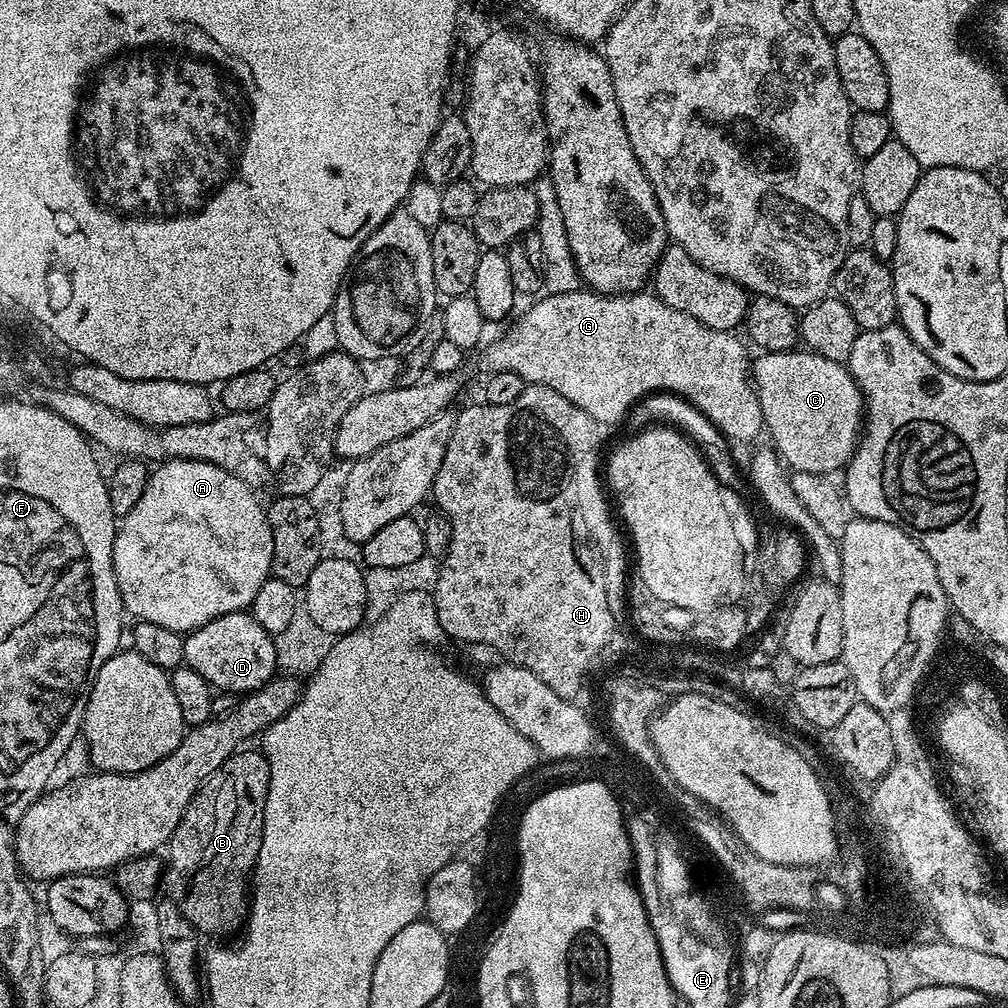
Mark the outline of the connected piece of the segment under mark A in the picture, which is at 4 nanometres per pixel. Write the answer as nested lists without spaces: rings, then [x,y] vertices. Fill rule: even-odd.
[[[165,460],[157,463],[151,469],[146,490],[142,490],[142,498],[138,498],[134,510],[130,510],[130,514],[126,514],[119,521],[114,538],[114,554],[112,555],[114,578],[118,582],[125,613],[129,617],[136,616],[132,618],[137,621],[154,622],[158,626],[166,626],[166,630],[187,634],[222,614],[251,609],[254,594],[258,594],[262,582],[266,582],[272,576],[272,555],[274,554],[274,538],[270,530],[268,514],[265,505],[263,503],[260,505],[260,500],[255,495],[259,496],[244,481],[234,478],[218,466],[201,460]]]

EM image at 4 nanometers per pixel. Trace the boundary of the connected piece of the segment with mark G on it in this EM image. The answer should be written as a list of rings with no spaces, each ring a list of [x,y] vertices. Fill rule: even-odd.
[[[577,290],[566,294],[554,294],[553,296],[541,295],[539,297],[541,300],[521,318],[520,325],[509,336],[504,336],[501,340],[494,341],[485,350],[484,364],[488,367],[487,371],[489,373],[513,372],[514,374],[522,374],[525,385],[545,384],[550,386],[550,390],[558,390],[558,394],[562,394],[562,398],[570,398],[570,402],[574,402],[574,406],[586,410],[586,414],[590,414],[590,418],[594,418],[602,426],[618,423],[631,410],[632,403],[639,396],[644,398],[649,394],[665,392],[675,393],[685,398],[700,412],[704,412],[706,418],[716,424],[729,441],[752,440],[759,432],[763,433],[765,431],[764,415],[752,383],[750,355],[748,356],[747,350],[744,349],[745,341],[743,339],[740,341],[736,334],[732,332],[719,332],[710,326],[699,324],[697,320],[690,318],[690,314],[682,314],[682,310],[674,310],[670,306],[666,306],[666,302],[662,302],[659,296],[655,294],[647,296],[646,293],[647,291],[641,290],[635,294],[625,294],[623,296],[602,296],[591,290]]]

